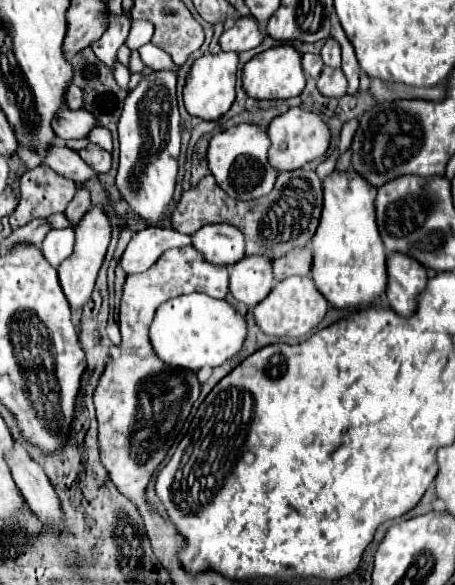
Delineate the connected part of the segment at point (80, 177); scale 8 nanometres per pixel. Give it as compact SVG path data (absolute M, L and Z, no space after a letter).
M52 146L52 150L48 150L48 156L46 156L46 164L60 176L64 178L70 178L74 180L76 184L84 184L88 182L90 178L98 176L96 170L92 170L82 158L78 152L66 148L66 146Z

